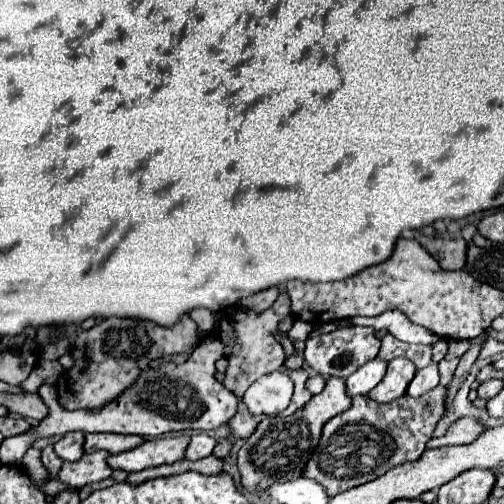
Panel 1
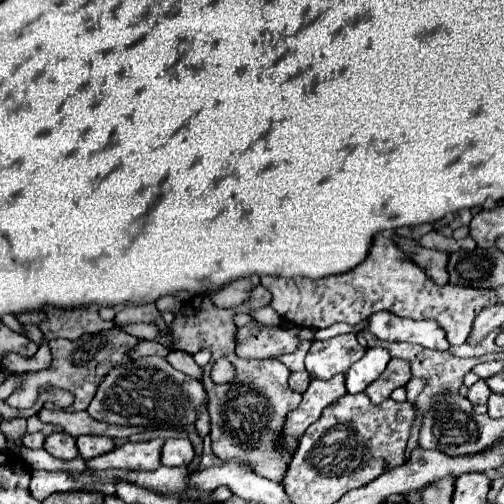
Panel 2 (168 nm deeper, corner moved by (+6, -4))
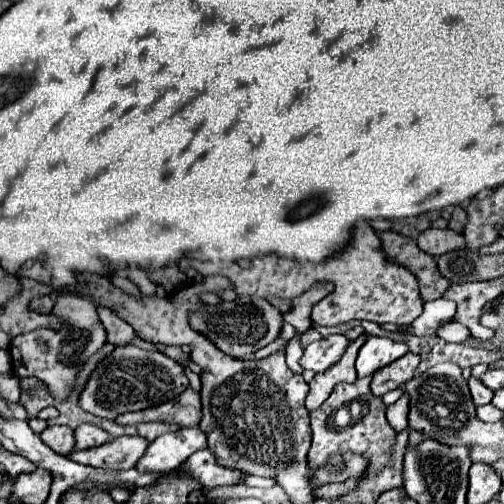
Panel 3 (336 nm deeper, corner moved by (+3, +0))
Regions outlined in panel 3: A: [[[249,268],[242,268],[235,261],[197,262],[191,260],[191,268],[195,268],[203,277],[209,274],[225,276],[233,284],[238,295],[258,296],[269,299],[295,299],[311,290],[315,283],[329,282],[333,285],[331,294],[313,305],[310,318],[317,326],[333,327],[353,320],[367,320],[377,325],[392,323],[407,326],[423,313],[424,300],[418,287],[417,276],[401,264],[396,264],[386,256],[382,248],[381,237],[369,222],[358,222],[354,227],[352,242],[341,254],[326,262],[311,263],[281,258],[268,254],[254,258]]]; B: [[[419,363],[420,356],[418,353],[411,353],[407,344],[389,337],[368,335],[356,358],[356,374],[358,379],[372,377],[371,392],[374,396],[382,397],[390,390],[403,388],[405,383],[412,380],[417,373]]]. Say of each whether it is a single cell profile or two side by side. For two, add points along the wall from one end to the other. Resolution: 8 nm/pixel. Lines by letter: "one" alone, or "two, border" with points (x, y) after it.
A: one
B: two, border (408, 351), (378, 369), (372, 376)

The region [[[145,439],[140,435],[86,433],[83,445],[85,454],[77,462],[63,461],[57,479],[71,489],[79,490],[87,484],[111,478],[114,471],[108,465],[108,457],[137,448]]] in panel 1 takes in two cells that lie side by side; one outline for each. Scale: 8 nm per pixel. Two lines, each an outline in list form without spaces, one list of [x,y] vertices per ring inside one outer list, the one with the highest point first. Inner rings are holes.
[[[86,433],[83,445],[84,453],[104,450],[112,454],[120,454],[132,450],[145,442],[140,435],[125,435],[116,433]]]
[[[97,450],[83,454],[77,462],[63,461],[57,479],[73,490],[79,490],[93,482],[102,482],[114,474],[107,462],[109,456],[109,452]]]

